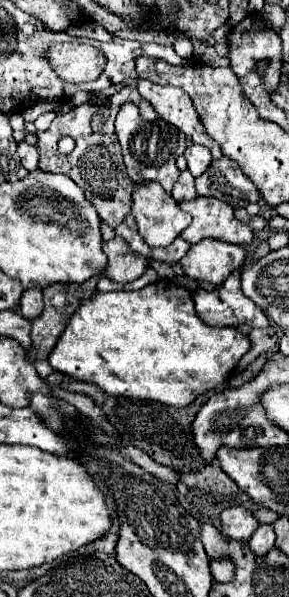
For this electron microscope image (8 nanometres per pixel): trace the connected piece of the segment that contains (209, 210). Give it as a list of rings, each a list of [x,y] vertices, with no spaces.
[[[195,197],[191,201],[179,201],[179,207],[193,217],[191,225],[181,233],[181,237],[189,243],[199,243],[209,237],[235,245],[247,245],[253,237],[251,227],[237,221],[233,207],[219,199]]]

